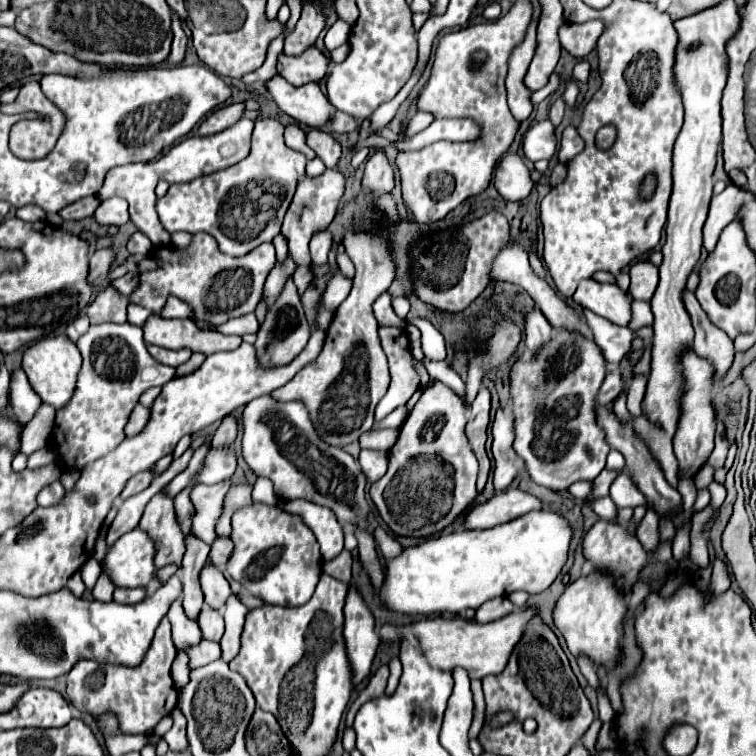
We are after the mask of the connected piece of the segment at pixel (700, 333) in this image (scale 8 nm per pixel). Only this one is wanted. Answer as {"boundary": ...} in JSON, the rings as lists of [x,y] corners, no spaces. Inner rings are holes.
{"boundary":[[[689,289],[683,291],[683,303],[695,329],[693,349],[695,353],[711,361],[711,365],[715,367],[715,377],[719,381],[733,363],[733,341],[727,337],[727,333],[723,333],[721,329],[715,329],[707,321],[707,315],[703,313],[699,301],[695,301],[695,295]]]}

